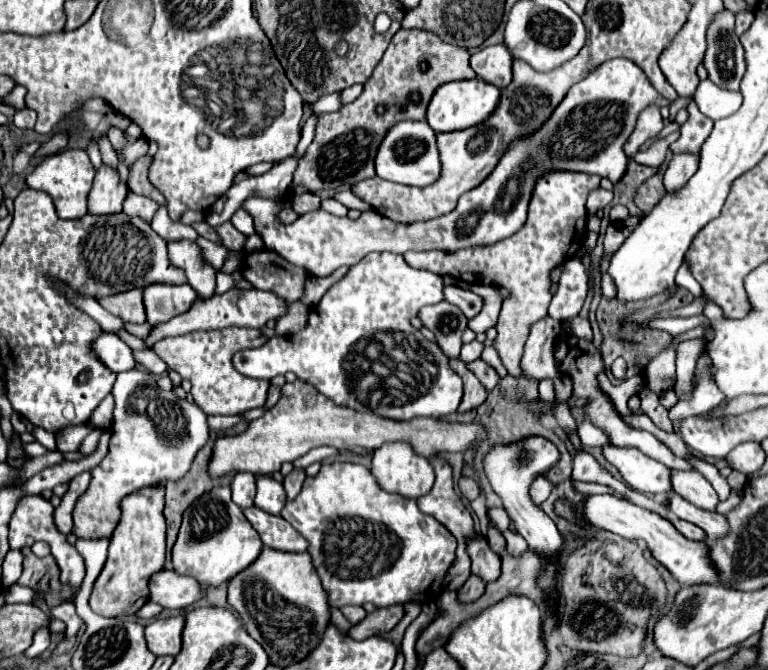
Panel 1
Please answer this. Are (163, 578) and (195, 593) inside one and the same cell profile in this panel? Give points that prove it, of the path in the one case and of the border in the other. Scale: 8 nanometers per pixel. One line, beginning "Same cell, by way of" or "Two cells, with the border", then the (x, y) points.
Same cell, by way of (192, 589)

